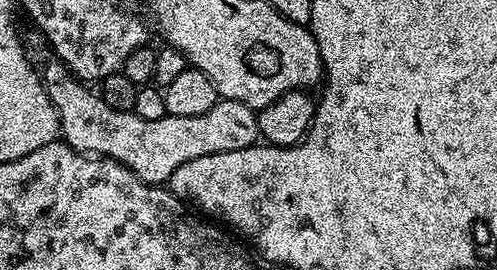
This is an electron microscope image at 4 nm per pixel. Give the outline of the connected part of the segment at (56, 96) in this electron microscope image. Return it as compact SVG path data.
M40 45L36 51L30 52L29 58L37 68L39 78L43 81L43 88L47 91L47 96L51 98L51 104L55 107L59 115L59 130L62 142L68 143L73 150L81 152L83 155L92 157L102 157L112 159L118 163L123 163L141 181L156 185L166 184L177 173L185 161L193 161L193 157L205 157L209 153L225 153L233 149L245 149L256 146L259 134L259 116L250 107L246 107L241 101L236 99L220 98L218 103L209 109L209 113L201 113L197 117L177 117L176 115L166 115L160 117L158 121L145 121L137 117L134 111L118 111L109 105L105 105L102 94L90 91L86 82L72 77L65 64L53 57L50 47Z

